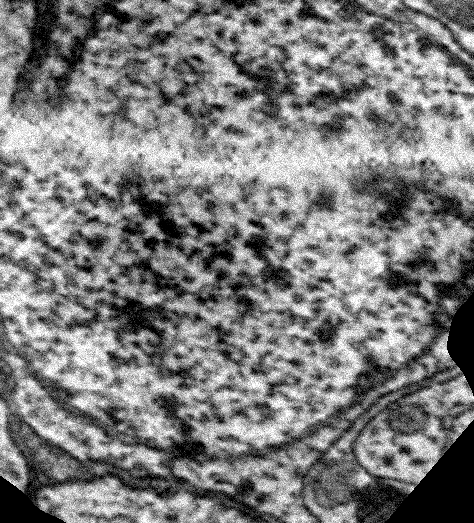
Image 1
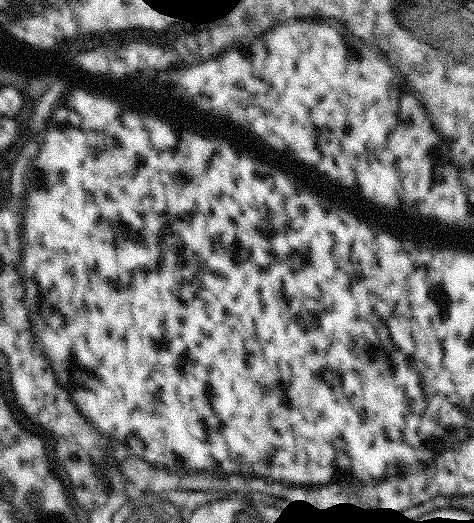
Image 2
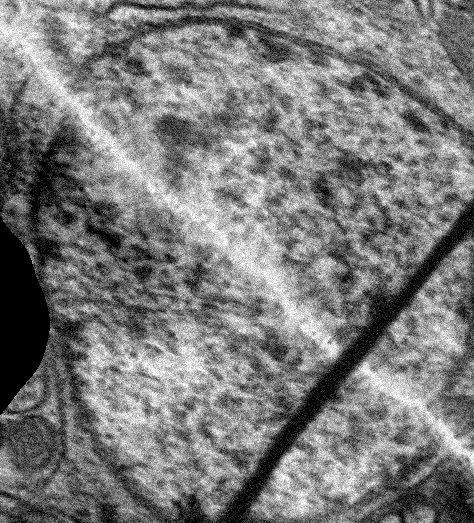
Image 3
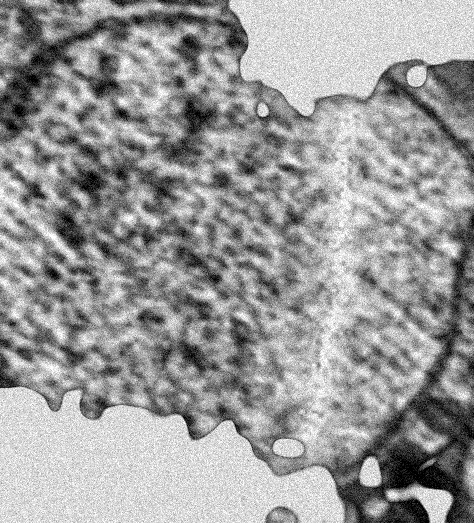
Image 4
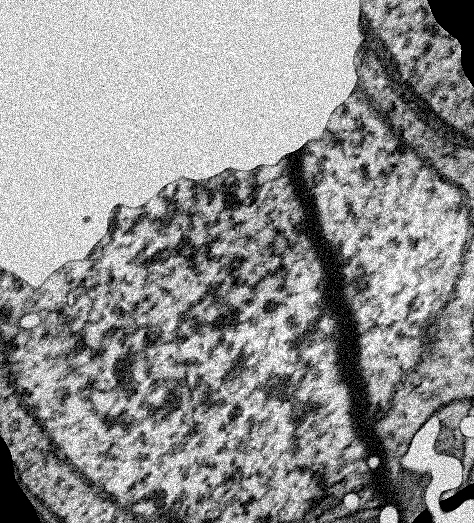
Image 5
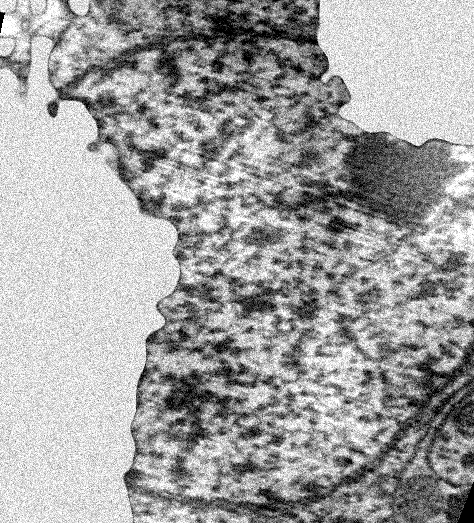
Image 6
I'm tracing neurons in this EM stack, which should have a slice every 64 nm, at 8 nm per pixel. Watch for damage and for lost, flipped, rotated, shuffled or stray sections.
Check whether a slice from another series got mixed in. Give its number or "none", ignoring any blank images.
none

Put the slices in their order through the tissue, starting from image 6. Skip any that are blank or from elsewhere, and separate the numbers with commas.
6, 1, 3, 2, 4, 5

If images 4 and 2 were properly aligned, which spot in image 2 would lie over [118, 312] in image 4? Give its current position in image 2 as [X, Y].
[245, 339]

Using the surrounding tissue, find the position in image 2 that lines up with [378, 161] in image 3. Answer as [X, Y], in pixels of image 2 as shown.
[361, 166]

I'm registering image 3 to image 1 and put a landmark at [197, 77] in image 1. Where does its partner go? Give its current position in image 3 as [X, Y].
[404, 209]

